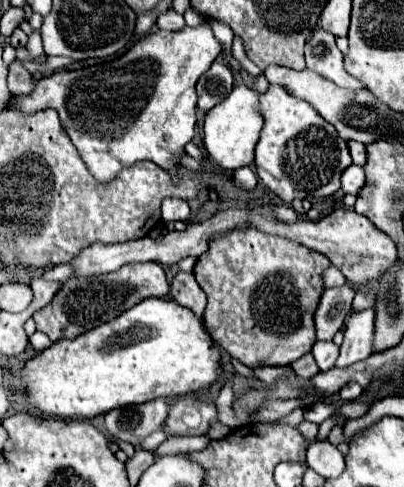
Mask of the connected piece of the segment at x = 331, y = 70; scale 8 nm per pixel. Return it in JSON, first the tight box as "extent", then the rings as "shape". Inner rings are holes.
{"extent":[305,28,363,90],"shape":[[[323,28],[313,30],[313,36],[305,46],[305,60],[309,70],[325,76],[327,80],[335,82],[341,88],[353,88],[353,90],[363,88],[363,84],[357,78],[345,72],[343,54],[335,44],[335,36],[325,32]]]}

